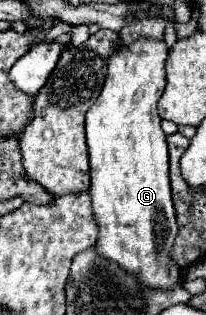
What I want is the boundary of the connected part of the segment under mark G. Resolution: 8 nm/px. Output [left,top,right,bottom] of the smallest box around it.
[86,39,182,289]

